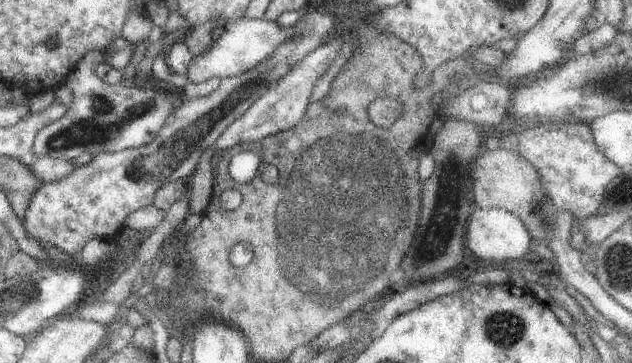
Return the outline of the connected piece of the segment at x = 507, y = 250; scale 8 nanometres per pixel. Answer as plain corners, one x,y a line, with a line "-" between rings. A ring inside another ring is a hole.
472,208
466,220
465,242
467,248
478,258
503,262
504,260
515,260
525,256
531,250
529,232
523,226
523,222
510,212
501,209

